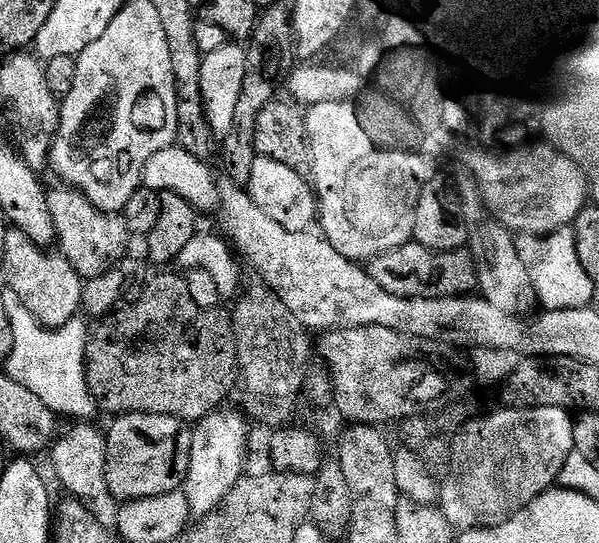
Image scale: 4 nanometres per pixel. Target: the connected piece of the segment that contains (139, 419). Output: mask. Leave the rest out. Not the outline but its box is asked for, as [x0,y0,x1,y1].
[105,413,192,503]

